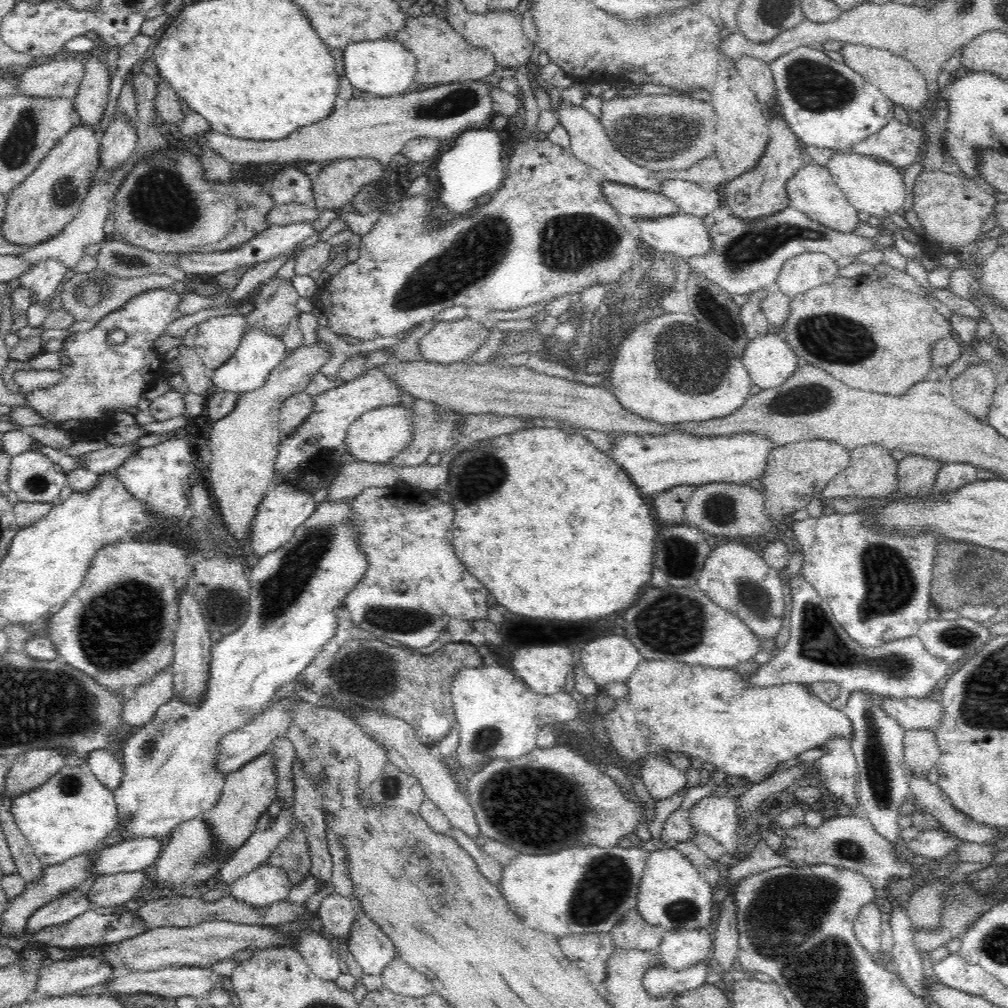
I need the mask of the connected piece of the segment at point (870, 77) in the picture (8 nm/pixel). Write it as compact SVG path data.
M847 44L840 49L844 63L852 70L862 75L864 79L875 84L888 99L895 104L900 104L906 110L920 110L928 104L928 83L925 76L910 62L910 60L892 54L882 48L870 48L863 44Z

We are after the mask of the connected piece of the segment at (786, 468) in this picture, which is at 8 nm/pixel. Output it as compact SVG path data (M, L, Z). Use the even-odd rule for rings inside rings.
M804 440L779 446L770 451L765 473L759 478L764 485L766 513L771 526L778 526L788 515L806 510L807 505L826 488L826 484L840 474L850 464L850 453L847 448L836 442L826 440Z

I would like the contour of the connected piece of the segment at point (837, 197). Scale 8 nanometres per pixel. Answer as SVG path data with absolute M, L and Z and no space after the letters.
M806 162L806 165L786 182L786 190L790 206L832 230L852 233L860 224L859 210L850 204L826 167Z

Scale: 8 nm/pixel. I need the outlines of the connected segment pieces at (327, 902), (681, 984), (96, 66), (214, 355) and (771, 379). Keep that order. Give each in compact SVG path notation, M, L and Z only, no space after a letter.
M334 892L322 899L317 917L319 928L329 937L346 941L357 918L356 902Z
M698 963L679 971L656 964L648 968L648 972L644 974L643 986L652 997L680 995L706 985L708 974L708 965L705 963Z
M96 56L90 57L85 63L85 73L73 98L73 107L79 116L79 122L90 128L108 116L107 106L111 76L105 60L100 61Z
M224 315L211 317L198 325L198 333L195 338L193 349L202 359L207 368L216 370L226 363L240 344L242 335L248 328L247 322L242 315Z
M777 329L752 339L742 359L751 383L763 391L783 386L799 368L798 355Z

